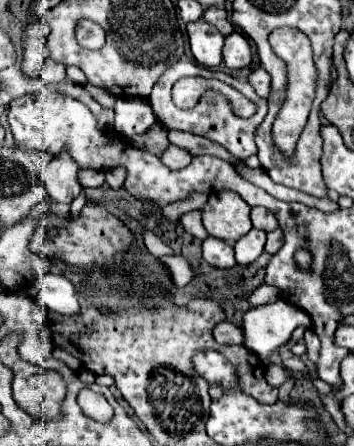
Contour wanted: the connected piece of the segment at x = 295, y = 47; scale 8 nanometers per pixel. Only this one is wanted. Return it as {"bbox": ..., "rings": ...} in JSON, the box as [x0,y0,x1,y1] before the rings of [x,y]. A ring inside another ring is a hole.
{"bbox":[269,27,317,153],"rings":[[[295,27],[275,29],[269,35],[269,43],[271,43],[273,51],[287,63],[287,97],[285,97],[285,103],[281,105],[281,111],[275,117],[273,139],[283,153],[293,153],[295,143],[297,143],[297,135],[303,131],[303,127],[307,123],[307,115],[309,115],[309,109],[311,109],[311,103],[315,97],[317,71],[315,71],[313,57],[311,57],[311,43],[309,43],[307,35]]]}

